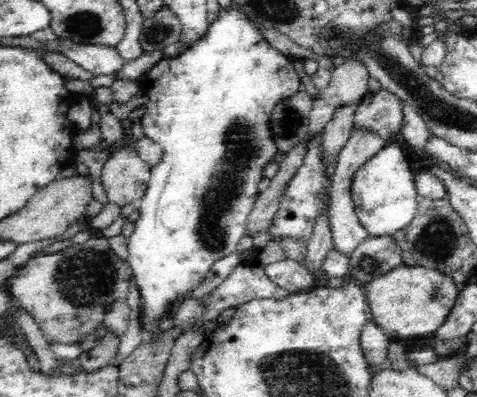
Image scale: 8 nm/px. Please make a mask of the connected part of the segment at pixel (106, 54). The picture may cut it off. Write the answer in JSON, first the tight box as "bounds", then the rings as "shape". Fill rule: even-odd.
{"bounds":[58,36,124,75],"shape":[[[58,36],[59,53],[93,75],[113,75],[124,66],[123,58],[111,46],[80,44]]]}

